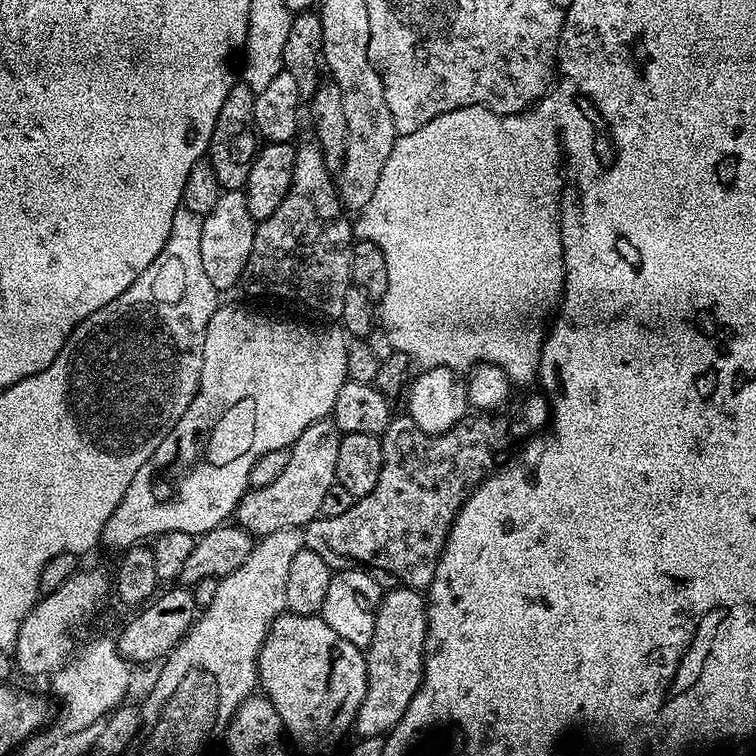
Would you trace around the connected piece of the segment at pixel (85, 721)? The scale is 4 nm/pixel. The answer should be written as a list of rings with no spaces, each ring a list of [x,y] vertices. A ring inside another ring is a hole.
[[[115,639],[92,640],[78,652],[75,653],[76,660],[65,659],[50,676],[53,690],[64,699],[64,713],[56,724],[60,736],[73,736],[83,728],[99,725],[100,719],[101,723],[125,703],[124,695],[132,684],[133,669],[129,661],[121,656]]]

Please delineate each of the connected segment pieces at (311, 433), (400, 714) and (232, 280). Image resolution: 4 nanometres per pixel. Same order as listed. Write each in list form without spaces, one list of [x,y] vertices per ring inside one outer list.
[[[331,419],[315,420],[291,445],[286,470],[282,470],[282,474],[278,474],[278,478],[266,487],[245,491],[236,506],[235,523],[259,538],[274,534],[274,530],[303,529],[304,525],[315,520],[321,515],[320,507],[322,498],[326,498],[326,490],[336,483],[341,435],[342,432]]]
[[[392,586],[380,598],[380,609],[376,612],[376,625],[374,634],[366,649],[368,662],[368,683],[371,687],[378,688],[384,680],[392,684],[388,692],[392,692],[392,721],[399,725],[404,720],[410,702],[416,697],[424,679],[424,662],[426,659],[426,645],[428,644],[428,609],[423,595],[415,588]]]
[[[238,190],[221,191],[214,206],[203,213],[202,226],[202,270],[206,270],[206,278],[218,290],[232,288],[244,276],[244,267],[250,258],[250,250],[254,246],[254,234],[257,221],[252,219],[246,206],[244,196]]]

